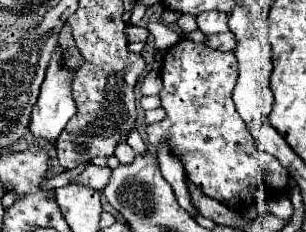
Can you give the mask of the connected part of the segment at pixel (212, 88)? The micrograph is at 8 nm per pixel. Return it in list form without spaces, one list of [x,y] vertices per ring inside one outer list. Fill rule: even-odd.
[[[181,40],[165,52],[161,78],[163,90],[159,98],[167,118],[147,126],[149,142],[159,146],[161,140],[167,140],[171,152],[179,154],[187,178],[207,196],[243,210],[249,206],[245,194],[249,194],[250,184],[273,182],[273,188],[277,188],[277,178],[289,178],[277,158],[257,150],[253,136],[237,114],[231,98],[237,82],[237,60],[231,52],[219,52],[199,42]]]

